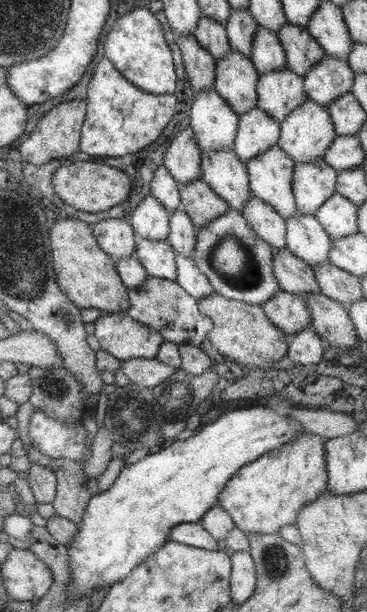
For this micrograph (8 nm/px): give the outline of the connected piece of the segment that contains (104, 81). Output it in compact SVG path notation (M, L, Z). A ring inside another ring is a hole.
M103 57L95 67L87 90L88 104L81 130L80 151L87 153L89 158L95 155L124 157L141 151L143 147L152 145L173 119L178 100L174 93L155 95L137 88L121 75L113 62Z

